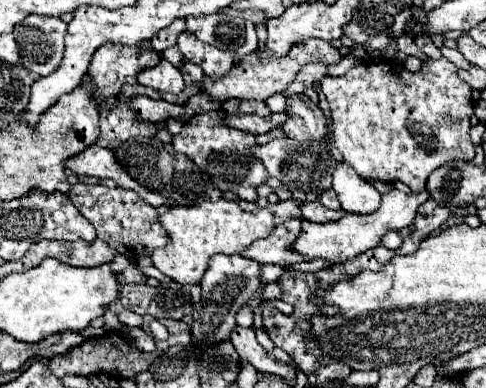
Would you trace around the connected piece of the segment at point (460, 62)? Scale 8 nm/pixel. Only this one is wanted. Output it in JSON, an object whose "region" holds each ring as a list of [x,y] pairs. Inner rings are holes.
{"region":[[[442,47],[442,57],[446,57],[450,63],[454,63],[458,69],[470,69],[470,63],[464,59],[464,55],[456,49],[448,49],[448,47]]]}

